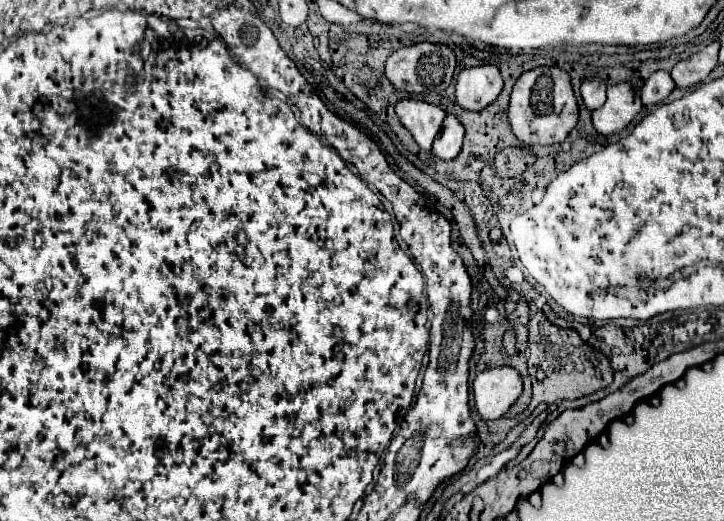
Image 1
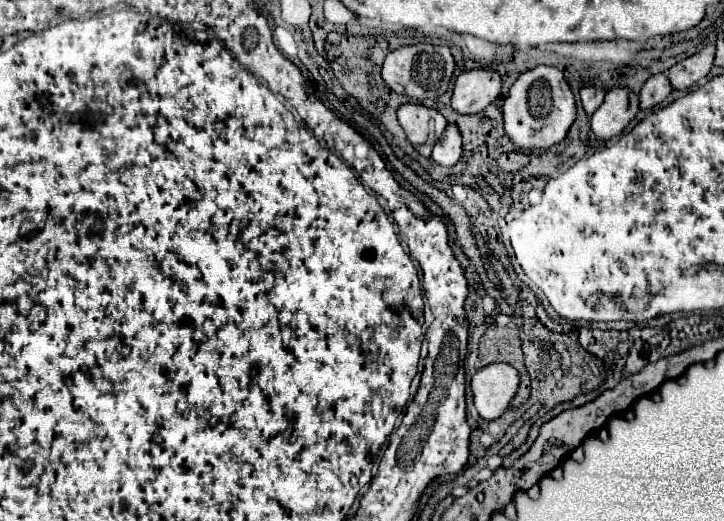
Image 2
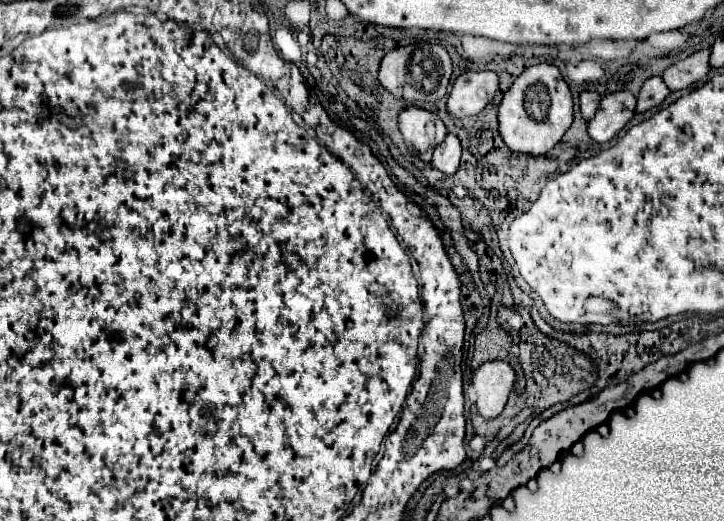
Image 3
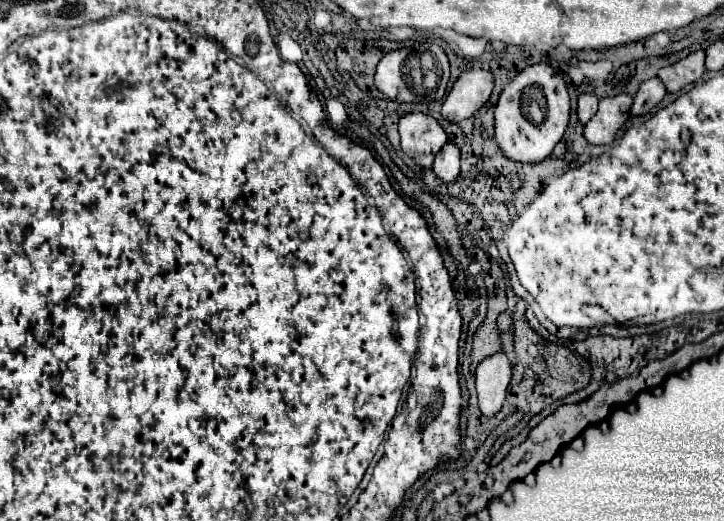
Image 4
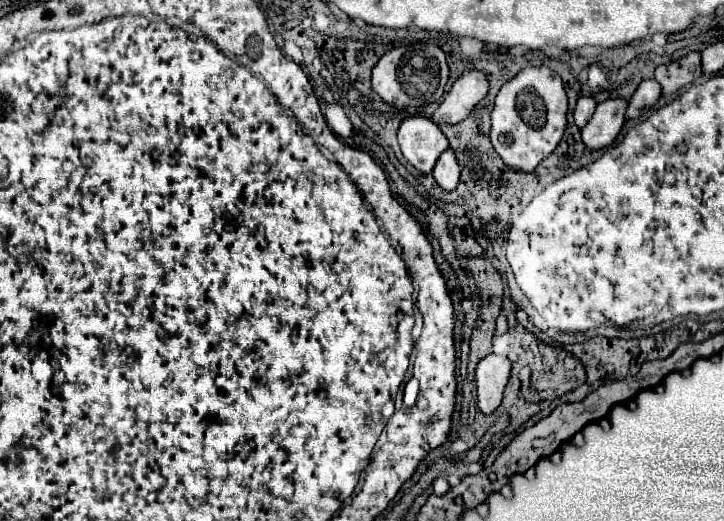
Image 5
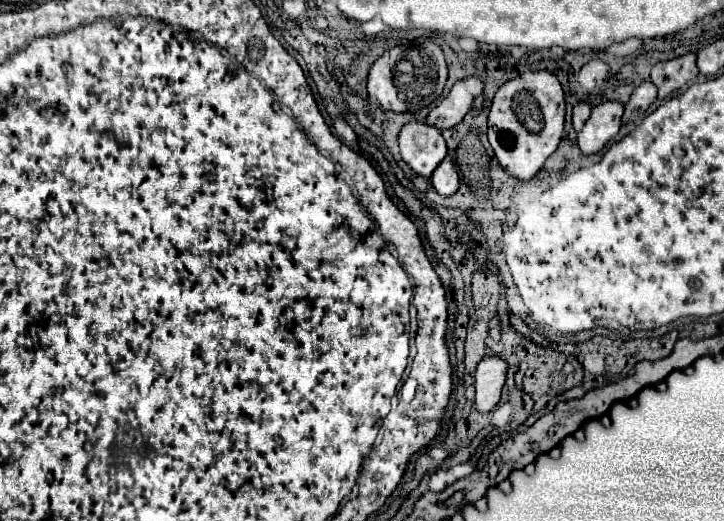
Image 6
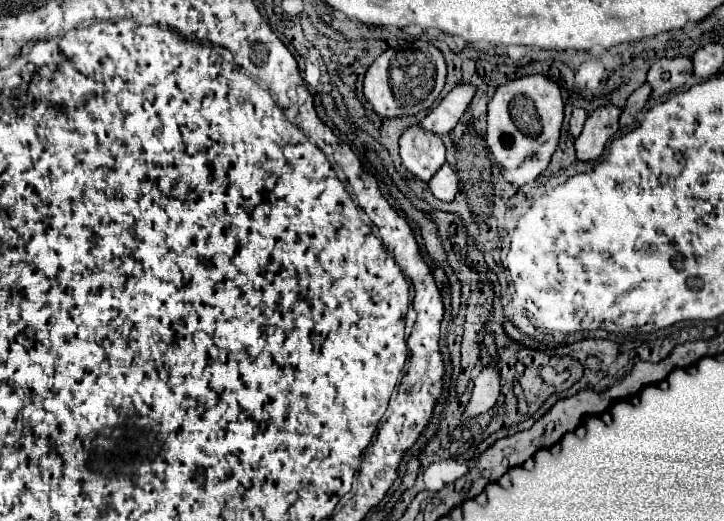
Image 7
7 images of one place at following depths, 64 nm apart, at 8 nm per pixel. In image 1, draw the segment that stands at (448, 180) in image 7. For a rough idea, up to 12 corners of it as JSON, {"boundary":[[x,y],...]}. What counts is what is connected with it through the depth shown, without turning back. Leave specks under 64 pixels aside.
{"boundary":[[448,114],[432,146],[440,160],[460,154],[464,126]]}

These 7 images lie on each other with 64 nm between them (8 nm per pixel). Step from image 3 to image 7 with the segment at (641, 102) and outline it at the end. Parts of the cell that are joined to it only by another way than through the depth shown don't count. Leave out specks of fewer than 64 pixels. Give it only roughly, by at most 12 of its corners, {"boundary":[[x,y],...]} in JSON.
{"boundary":[[640,86],[628,98],[620,126],[632,126],[638,120],[650,86]]}

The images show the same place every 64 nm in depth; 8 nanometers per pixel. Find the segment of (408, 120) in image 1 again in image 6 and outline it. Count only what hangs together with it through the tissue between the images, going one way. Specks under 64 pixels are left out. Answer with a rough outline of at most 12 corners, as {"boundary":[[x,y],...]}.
{"boundary":[[410,122],[400,132],[400,156],[430,178],[446,158],[440,130]]}

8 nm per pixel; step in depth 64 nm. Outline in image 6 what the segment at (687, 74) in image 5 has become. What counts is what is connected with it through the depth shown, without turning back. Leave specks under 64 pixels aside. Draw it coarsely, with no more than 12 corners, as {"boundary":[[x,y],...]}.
{"boundary":[[694,54],[658,62],[650,74],[658,98],[698,78]]}

